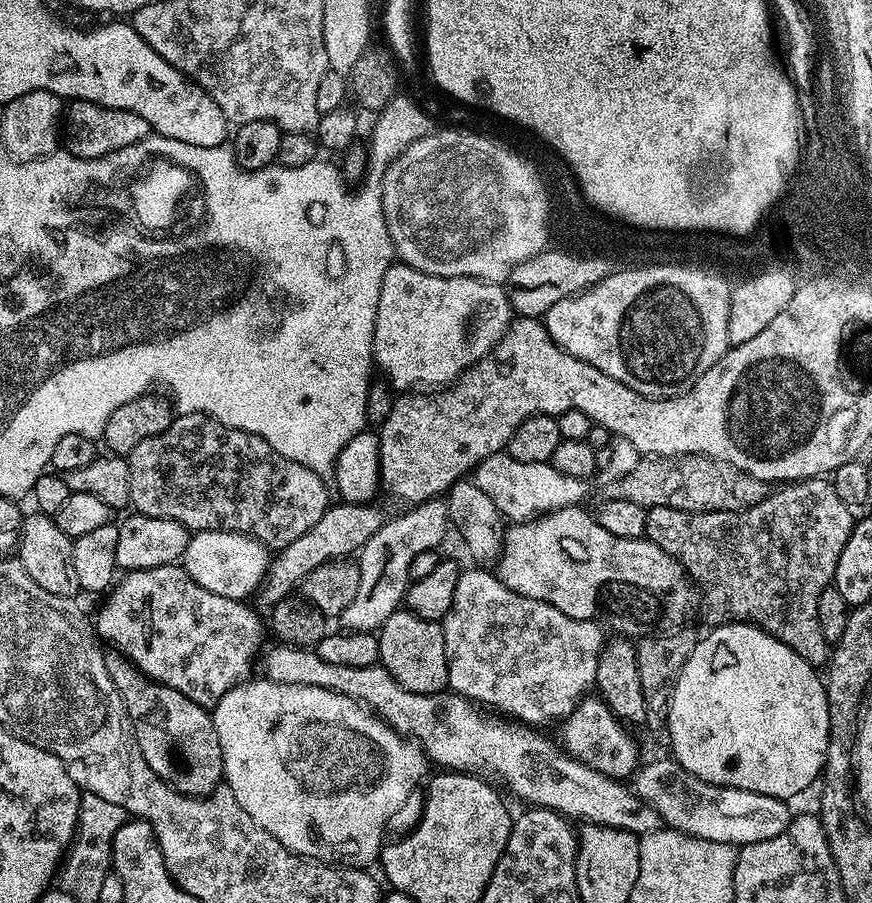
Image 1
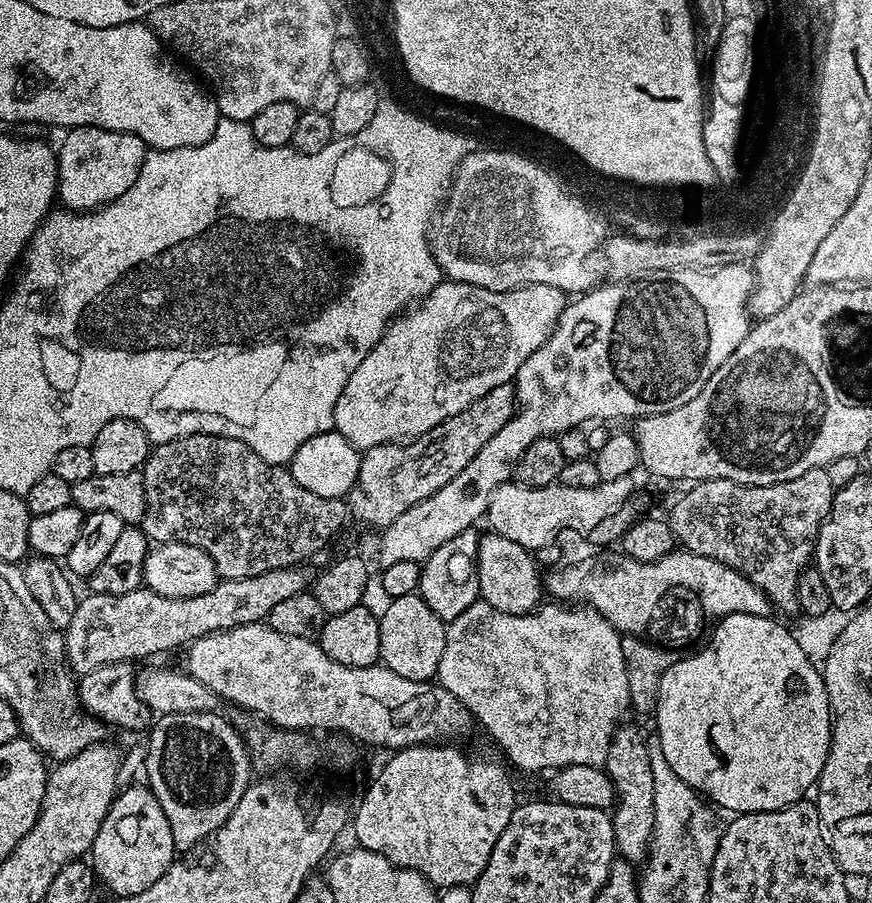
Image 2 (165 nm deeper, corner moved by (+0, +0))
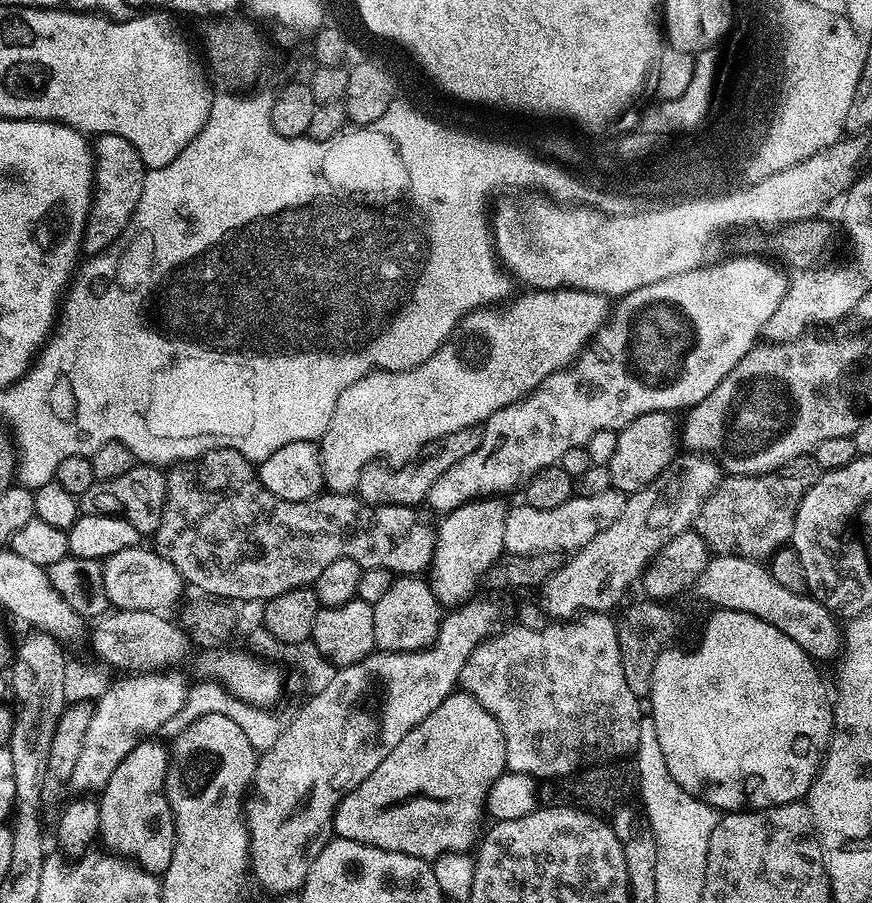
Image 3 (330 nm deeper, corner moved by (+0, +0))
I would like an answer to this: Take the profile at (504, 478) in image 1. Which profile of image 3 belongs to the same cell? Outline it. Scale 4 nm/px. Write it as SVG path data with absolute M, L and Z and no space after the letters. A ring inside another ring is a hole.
M609 490L602 494L582 496L573 495L571 500L554 506L554 510L538 510L534 506L520 502L517 508L508 508L506 514L506 534L504 535L505 553L530 555L532 552L550 551L571 553L586 546L594 534L602 534L610 522L618 518L624 509L625 493Z

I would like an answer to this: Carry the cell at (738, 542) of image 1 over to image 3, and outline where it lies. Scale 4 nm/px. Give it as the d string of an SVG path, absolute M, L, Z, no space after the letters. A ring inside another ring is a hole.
M815 455L799 456L790 463L776 468L773 472L764 472L760 476L725 475L714 491L702 502L694 519L694 530L707 542L713 553L721 556L744 556L747 560L767 561L779 548L791 541L794 530L794 518L802 498L810 486L822 475Z

